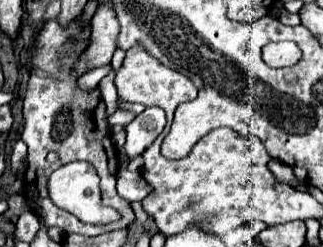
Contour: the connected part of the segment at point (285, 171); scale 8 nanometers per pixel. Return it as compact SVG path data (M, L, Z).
M271 160L271 162L269 162L269 170L277 176L277 180L287 182L287 184L291 184L291 186L293 186L293 188L297 188L297 190L305 190L305 184L303 184L303 182L299 182L299 180L293 176L291 166L287 166L287 164L279 162L279 160Z

